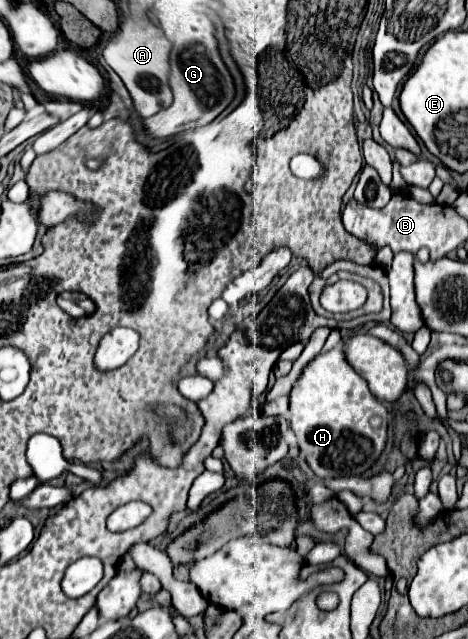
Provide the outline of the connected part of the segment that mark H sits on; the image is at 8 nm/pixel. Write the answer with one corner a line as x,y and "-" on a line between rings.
342,344
310,360
288,398
292,412
290,428
298,438
298,448
308,454
306,462
318,478
362,474
382,454
388,438
388,410
372,396
366,380
346,364

